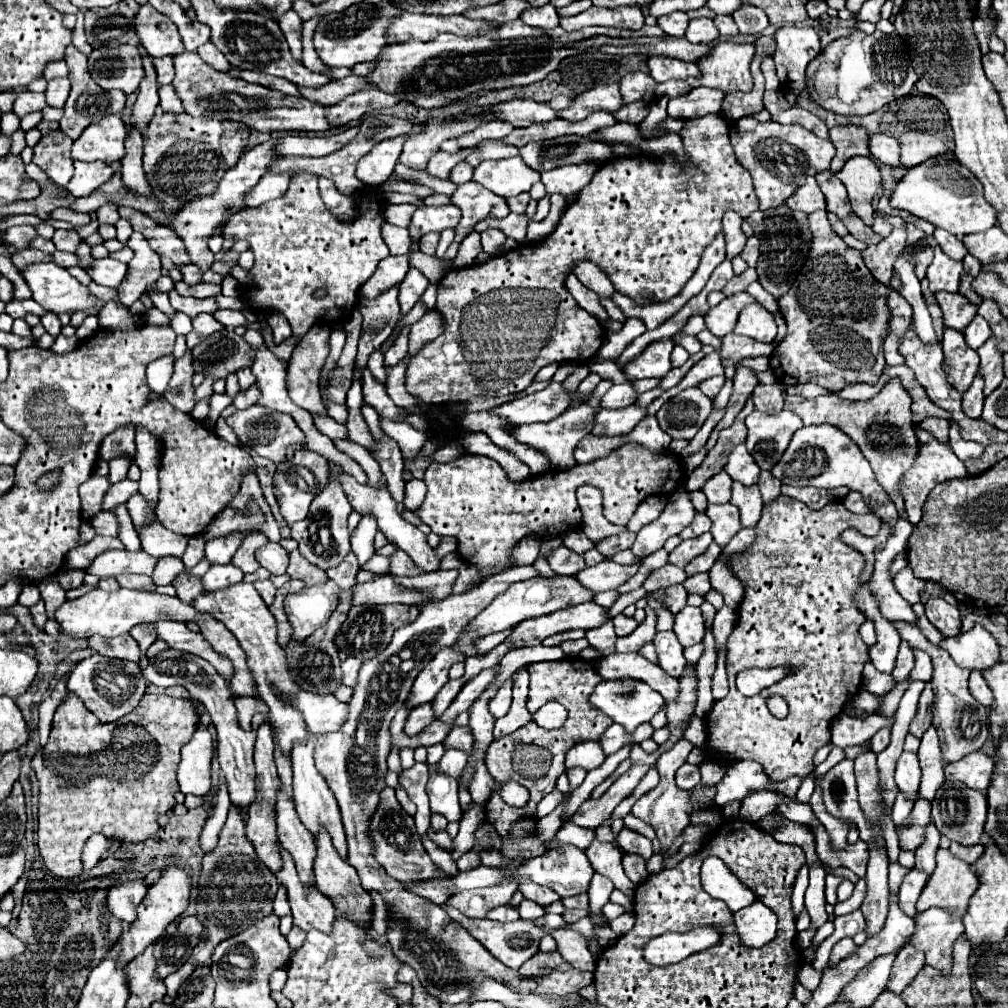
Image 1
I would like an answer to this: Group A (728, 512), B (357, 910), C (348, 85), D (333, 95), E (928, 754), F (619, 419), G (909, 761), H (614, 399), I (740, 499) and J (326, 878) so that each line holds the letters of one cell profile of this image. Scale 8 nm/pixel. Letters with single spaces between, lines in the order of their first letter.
A
B J
C D
E
F
G
H
I

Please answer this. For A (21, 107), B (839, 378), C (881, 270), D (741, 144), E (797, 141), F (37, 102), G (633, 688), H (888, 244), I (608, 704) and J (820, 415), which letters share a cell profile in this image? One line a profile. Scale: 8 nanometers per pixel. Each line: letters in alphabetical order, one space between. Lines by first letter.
A F
B
C H
D E
G I
J

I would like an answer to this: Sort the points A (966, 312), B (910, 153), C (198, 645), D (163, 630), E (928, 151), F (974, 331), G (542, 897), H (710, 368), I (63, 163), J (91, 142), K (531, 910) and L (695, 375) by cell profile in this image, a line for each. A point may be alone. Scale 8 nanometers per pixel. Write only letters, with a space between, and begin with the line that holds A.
A
B E
C D
F
G
H L
I
J
K

